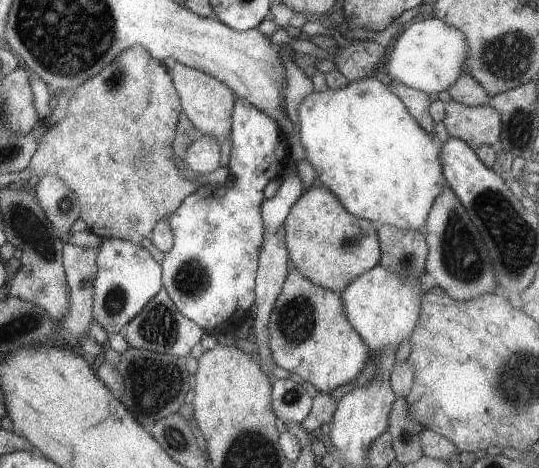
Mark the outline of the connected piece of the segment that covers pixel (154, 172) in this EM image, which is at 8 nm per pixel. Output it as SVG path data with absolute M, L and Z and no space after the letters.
M140 46L125 49L122 53L119 53L118 57L115 57L113 64L107 66L107 70L99 72L95 78L83 82L83 84L73 90L73 95L68 99L68 105L65 108L67 110L65 118L63 118L62 122L47 127L47 131L37 143L36 149L30 158L30 163L23 171L19 172L18 176L21 177L22 181L29 176L37 177L38 179L43 175L58 177L76 194L78 205L80 206L79 217L86 224L85 230L96 234L102 239L123 239L137 244L140 244L140 240L143 238L149 239L154 224L164 214L169 215L172 213L186 196L189 196L197 189L193 180L195 175L190 180L184 176L179 176L177 167L175 167L175 159L171 156L175 123L181 108L178 94L174 89L170 76L170 63L151 58L151 55Z

